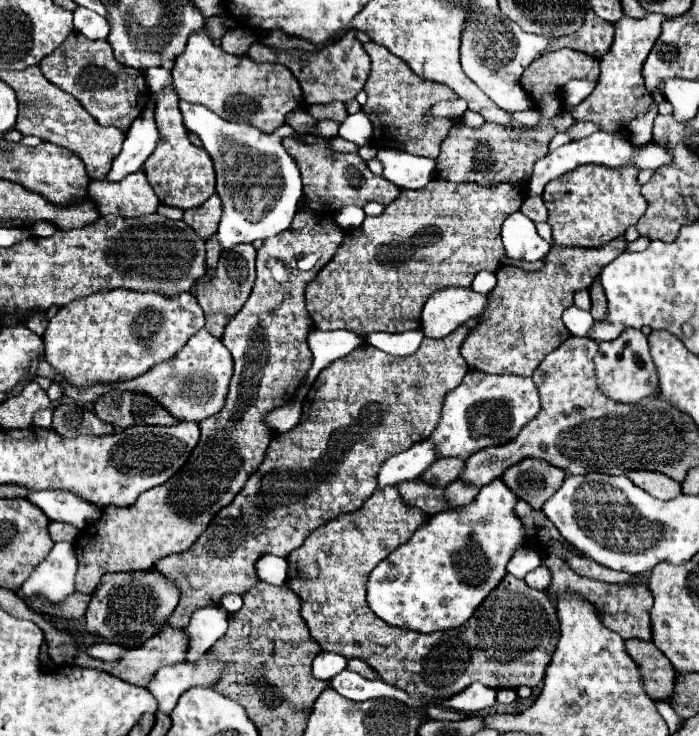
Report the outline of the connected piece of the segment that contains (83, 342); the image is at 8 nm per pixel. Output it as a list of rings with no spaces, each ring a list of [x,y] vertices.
[[[110,290],[98,292],[86,298],[72,300],[62,306],[56,316],[50,320],[44,332],[44,348],[46,360],[68,378],[70,384],[78,388],[88,388],[90,384],[106,384],[128,380],[144,374],[148,368],[170,360],[198,330],[204,328],[204,312],[196,302],[196,296],[190,292],[182,292],[176,296],[162,296],[156,292],[134,292],[134,290]]]

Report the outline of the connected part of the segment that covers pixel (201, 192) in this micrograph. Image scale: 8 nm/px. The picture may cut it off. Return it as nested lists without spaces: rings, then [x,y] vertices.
[[[172,86],[164,88],[162,94],[154,96],[154,102],[156,102],[156,124],[160,130],[160,144],[156,146],[156,152],[144,162],[144,174],[162,204],[176,206],[182,210],[196,208],[214,194],[216,176],[212,160],[202,148],[194,146],[188,140],[188,130],[182,124],[176,90]]]

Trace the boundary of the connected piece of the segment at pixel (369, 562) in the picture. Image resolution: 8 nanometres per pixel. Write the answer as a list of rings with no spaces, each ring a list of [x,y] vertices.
[[[378,488],[358,512],[350,512],[344,516],[338,516],[324,526],[316,528],[300,548],[296,548],[288,556],[288,588],[298,594],[302,608],[300,616],[304,618],[306,626],[310,628],[312,638],[320,644],[324,652],[334,652],[350,658],[364,660],[372,670],[380,674],[380,678],[400,690],[406,690],[412,698],[426,698],[426,700],[446,700],[464,688],[468,688],[472,682],[482,682],[488,688],[500,690],[500,688],[518,688],[518,686],[538,686],[544,678],[546,666],[552,660],[558,636],[560,636],[560,624],[556,616],[556,604],[548,598],[546,592],[528,588],[524,580],[514,578],[512,574],[506,574],[502,582],[484,598],[484,602],[476,608],[472,618],[462,624],[460,628],[442,630],[434,634],[418,634],[412,630],[404,630],[398,626],[390,626],[384,620],[380,620],[370,606],[366,604],[366,582],[376,568],[378,562],[390,556],[392,550],[402,546],[410,540],[410,536],[428,522],[428,516],[420,512],[418,508],[406,506],[400,500],[400,494],[396,488]]]

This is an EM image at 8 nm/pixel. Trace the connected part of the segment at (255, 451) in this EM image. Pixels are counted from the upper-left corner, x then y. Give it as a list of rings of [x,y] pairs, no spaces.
[[[298,210],[288,230],[284,230],[280,236],[272,236],[264,240],[256,256],[258,276],[256,276],[252,294],[246,300],[244,308],[228,322],[224,338],[222,338],[224,346],[230,350],[234,358],[234,376],[232,376],[232,384],[230,384],[230,392],[228,392],[228,400],[224,408],[216,416],[210,416],[208,420],[200,422],[200,428],[202,428],[200,442],[194,448],[188,462],[184,464],[184,468],[176,476],[172,476],[162,486],[142,492],[132,506],[104,508],[100,520],[80,532],[74,544],[76,558],[78,558],[76,592],[92,594],[96,584],[100,582],[100,576],[104,576],[106,572],[150,570],[156,560],[188,550],[196,542],[196,538],[206,530],[214,514],[234,500],[234,496],[246,484],[248,476],[262,464],[264,452],[274,436],[274,432],[268,426],[264,426],[262,412],[288,404],[288,400],[296,396],[296,390],[302,384],[312,364],[312,354],[306,342],[308,332],[312,330],[312,318],[304,302],[306,286],[330,262],[330,258],[342,244],[342,238],[344,238],[344,230],[332,220],[328,212]]]

